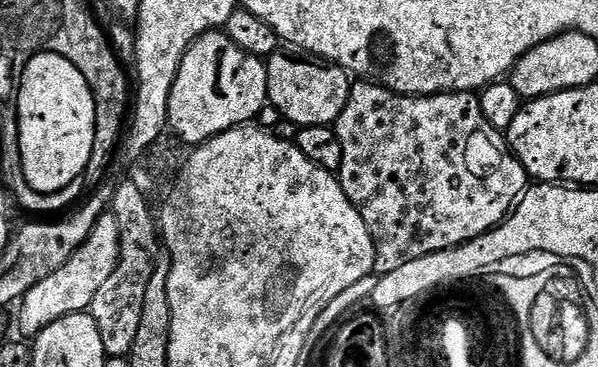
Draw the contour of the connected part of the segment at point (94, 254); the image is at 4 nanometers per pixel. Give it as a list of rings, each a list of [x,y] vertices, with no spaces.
[[[105,213],[94,225],[90,237],[78,250],[72,254],[70,261],[62,265],[46,281],[38,281],[30,293],[26,293],[18,304],[20,310],[20,331],[29,337],[41,335],[54,321],[58,321],[67,315],[78,315],[87,312],[94,301],[94,293],[106,285],[110,273],[120,263],[120,234],[118,233],[118,221]]]

